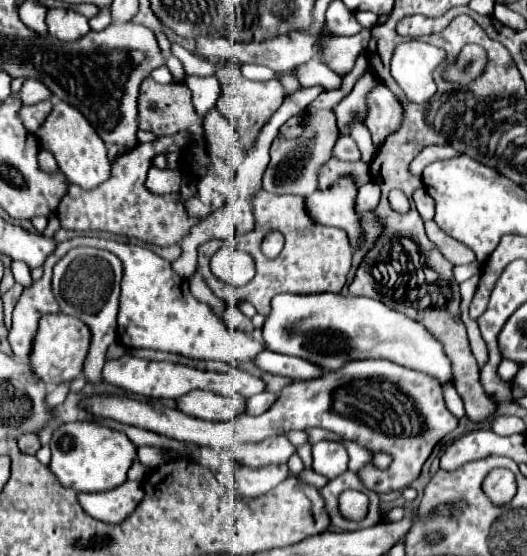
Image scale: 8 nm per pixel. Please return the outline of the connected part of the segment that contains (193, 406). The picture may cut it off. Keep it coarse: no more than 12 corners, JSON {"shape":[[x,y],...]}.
{"shape":[[191,390],[177,410],[213,422],[233,420],[245,410],[239,394],[227,398]]}

